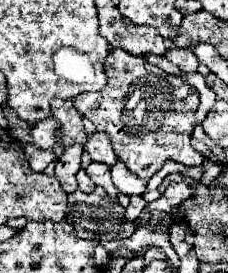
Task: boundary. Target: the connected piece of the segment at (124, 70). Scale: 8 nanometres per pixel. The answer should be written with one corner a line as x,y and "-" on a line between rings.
115,48
111,52
109,60
105,60
105,66
109,78
107,86
99,92
83,92
75,96
73,104
81,112
81,116
89,118
95,124
95,130
109,134
117,158
125,162
127,168
141,180
149,180
153,174
157,174
165,160
175,160
185,166
201,166
203,156
191,148
191,132
195,124
195,112
199,106
199,92
183,78
161,72
161,68
149,64
145,56
135,56
121,48

